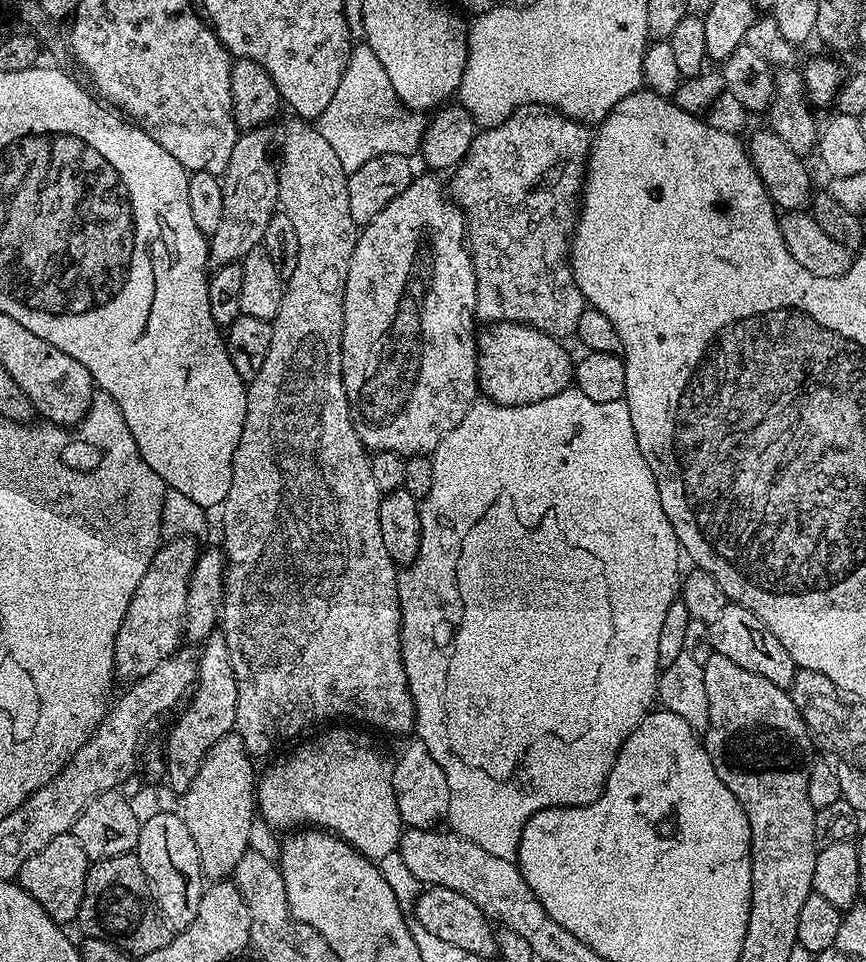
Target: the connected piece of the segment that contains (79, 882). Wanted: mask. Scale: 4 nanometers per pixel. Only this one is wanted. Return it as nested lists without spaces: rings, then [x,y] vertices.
[[[71,834],[59,836],[54,838],[54,842],[50,842],[50,846],[42,846],[42,850],[38,850],[38,854],[34,854],[30,858],[26,858],[26,862],[22,862],[18,883],[21,888],[26,890],[26,894],[30,894],[30,898],[34,898],[34,902],[38,902],[38,906],[42,906],[42,910],[46,910],[46,914],[50,914],[54,923],[68,926],[71,920],[73,923],[79,917],[89,863],[88,856],[82,850],[79,842],[76,841],[75,836]]]

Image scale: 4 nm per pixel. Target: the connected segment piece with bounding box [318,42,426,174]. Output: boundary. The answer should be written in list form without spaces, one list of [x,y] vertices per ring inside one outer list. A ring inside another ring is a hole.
[[[360,42],[352,49],[342,82],[338,82],[338,90],[334,90],[330,106],[322,110],[318,127],[322,138],[330,142],[338,162],[342,162],[342,170],[351,174],[358,170],[358,166],[366,166],[370,158],[378,158],[378,154],[411,157],[424,137],[426,120],[420,116],[423,115],[400,103],[394,94],[394,86],[390,86],[386,70],[382,70],[382,62],[378,62],[378,54],[370,50],[367,42]]]

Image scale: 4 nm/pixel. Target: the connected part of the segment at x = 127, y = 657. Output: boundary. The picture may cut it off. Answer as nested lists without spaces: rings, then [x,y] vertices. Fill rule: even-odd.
[[[191,536],[165,539],[150,562],[150,570],[142,574],[130,606],[126,606],[126,618],[118,626],[114,644],[115,675],[124,682],[140,680],[150,670],[162,666],[162,662],[175,656],[182,644],[184,619],[186,618],[186,594],[190,590],[190,576],[201,549]]]

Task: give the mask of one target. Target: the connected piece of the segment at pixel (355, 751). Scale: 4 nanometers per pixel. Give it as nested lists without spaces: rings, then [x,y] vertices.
[[[352,726],[329,728],[332,729],[322,733],[317,740],[308,740],[305,744],[298,745],[285,760],[280,760],[277,764],[270,765],[265,772],[259,773],[255,802],[259,819],[261,816],[272,828],[288,828],[284,830],[315,826],[345,840],[355,852],[361,852],[368,860],[378,862],[400,847],[402,823],[392,785],[393,765],[376,749],[376,744],[370,737],[363,736],[368,735],[363,731]]]

